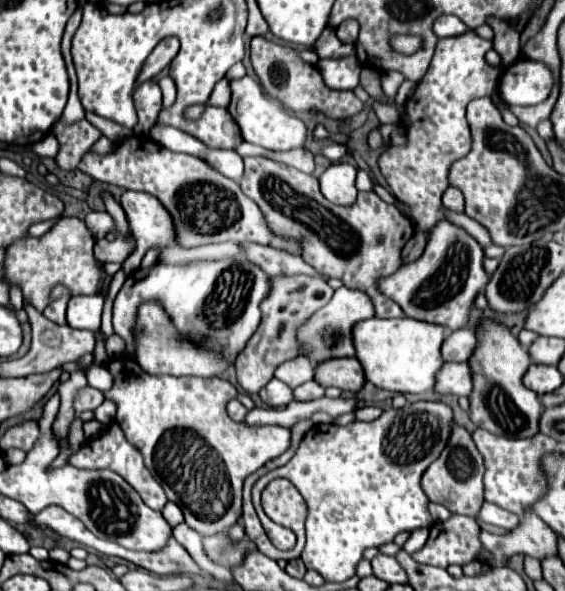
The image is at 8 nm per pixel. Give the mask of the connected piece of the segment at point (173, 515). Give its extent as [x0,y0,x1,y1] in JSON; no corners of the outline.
[162,503,184,527]

